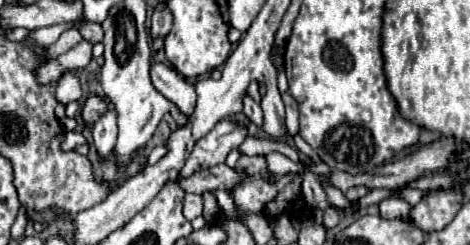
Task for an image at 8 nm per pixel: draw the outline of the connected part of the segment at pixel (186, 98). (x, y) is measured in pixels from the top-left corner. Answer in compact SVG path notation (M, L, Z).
M159 60L151 62L151 72L149 74L151 74L153 86L165 98L175 102L181 108L181 112L185 112L187 116L191 116L195 112L197 94L195 94L195 88L187 80L181 80L181 76L177 76L177 72L173 72L169 66L165 66Z

